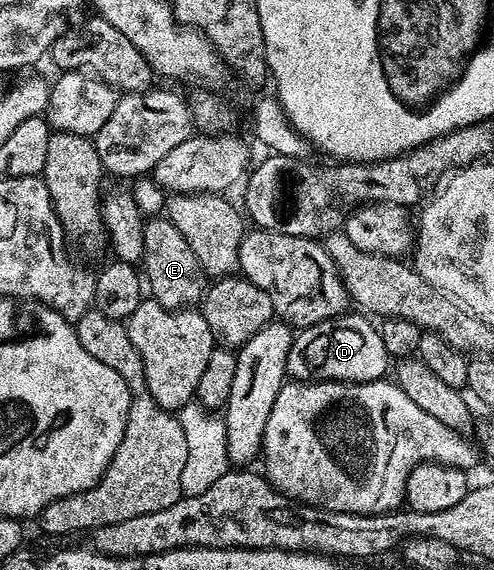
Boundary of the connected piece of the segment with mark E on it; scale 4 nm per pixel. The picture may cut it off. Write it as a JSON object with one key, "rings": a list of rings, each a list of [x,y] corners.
{"rings":[[[151,218],[143,225],[142,271],[150,295],[161,306],[176,310],[187,310],[202,301],[205,291],[205,275],[185,234],[168,218]]]}

